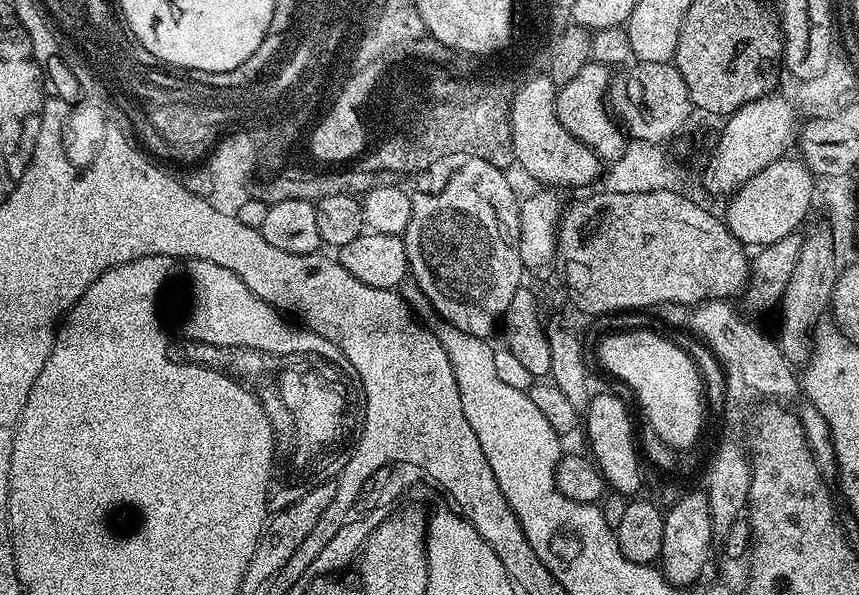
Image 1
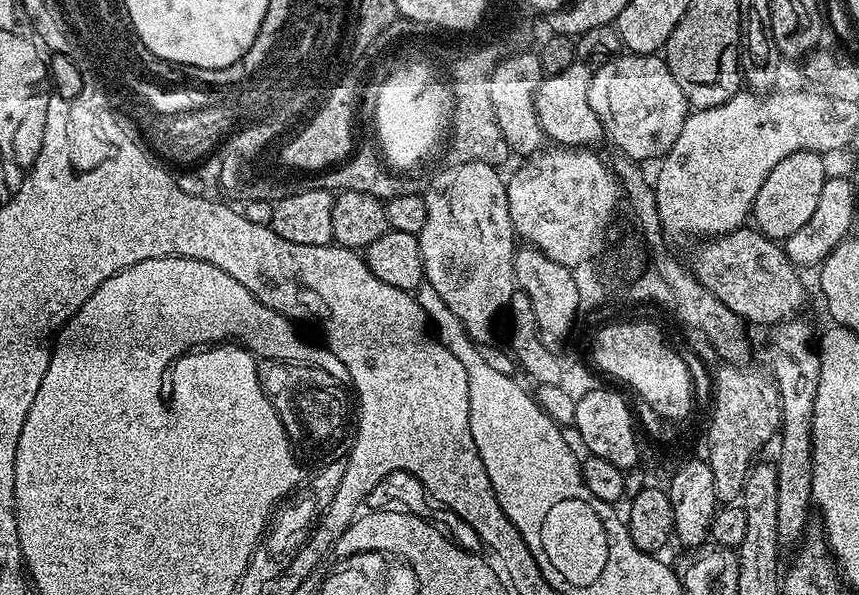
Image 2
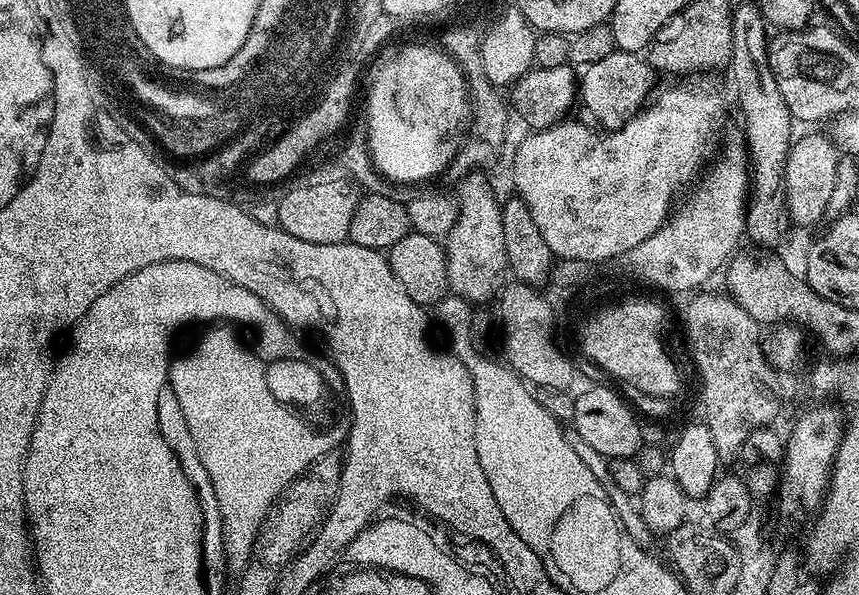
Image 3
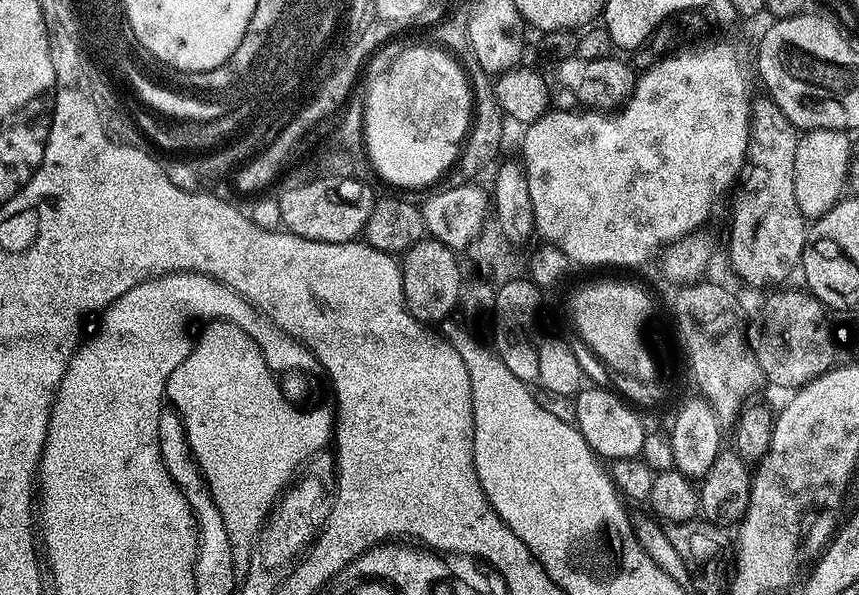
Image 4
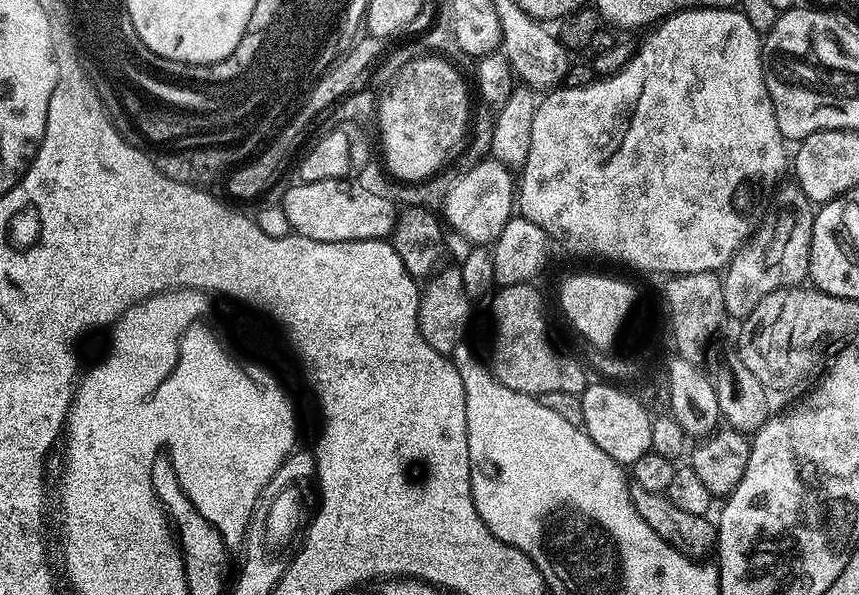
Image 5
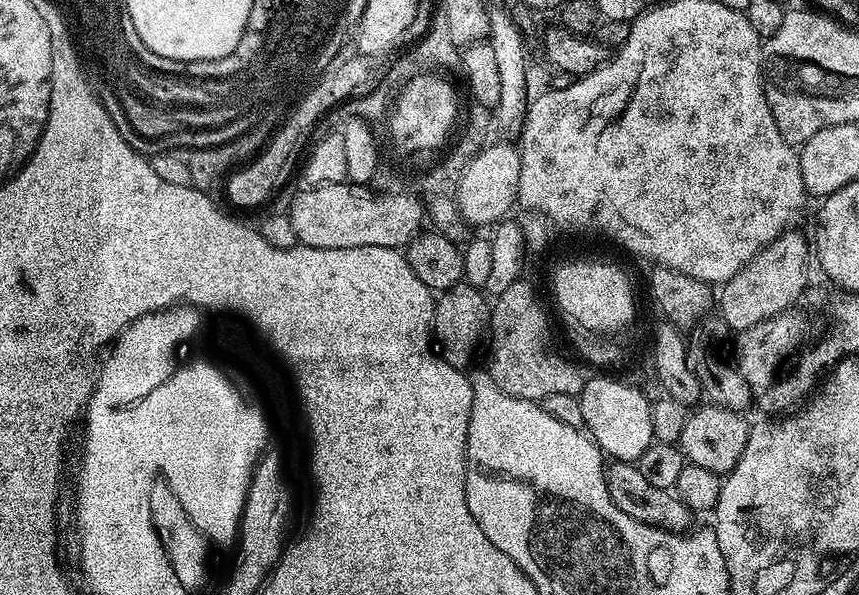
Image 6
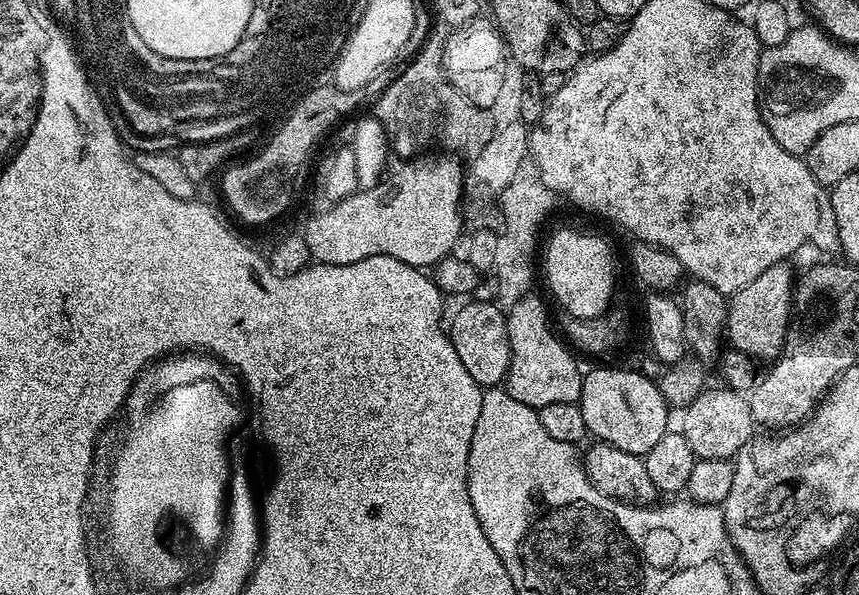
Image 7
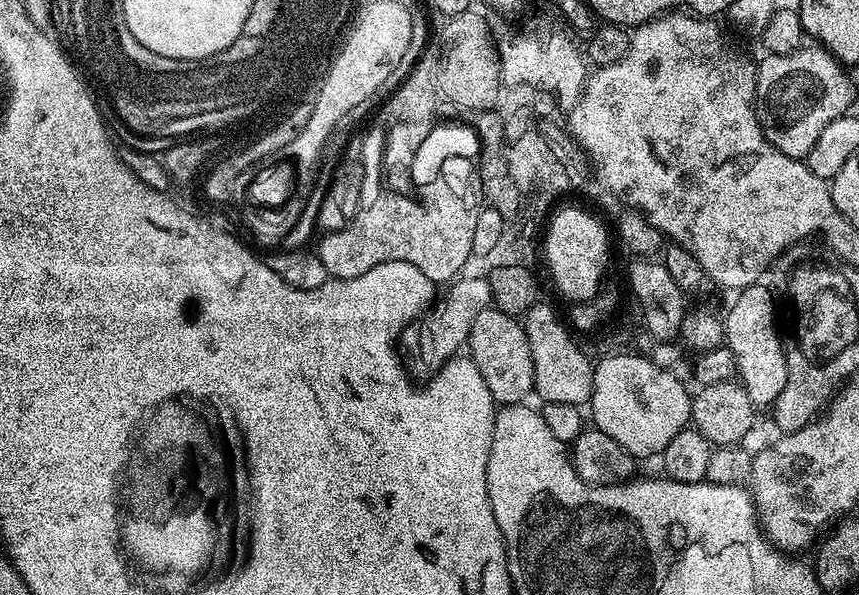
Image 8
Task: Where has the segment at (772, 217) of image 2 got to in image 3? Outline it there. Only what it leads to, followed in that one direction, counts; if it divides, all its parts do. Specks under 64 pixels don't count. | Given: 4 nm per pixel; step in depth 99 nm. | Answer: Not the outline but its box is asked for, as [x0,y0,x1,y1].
[784,132,840,225]

